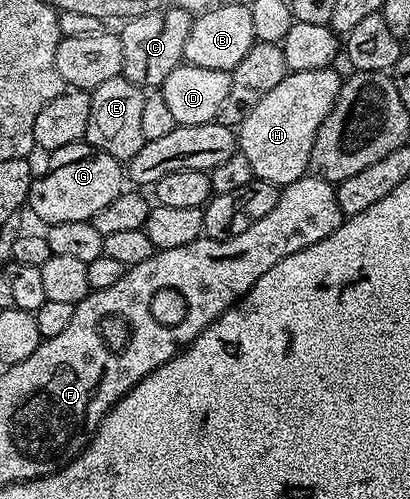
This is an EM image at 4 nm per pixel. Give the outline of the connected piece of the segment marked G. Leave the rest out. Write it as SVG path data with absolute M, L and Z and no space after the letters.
M86 142L62 146L47 157L48 169L33 179L28 191L27 207L44 226L58 222L82 222L94 218L102 206L114 202L126 188L126 168L110 154Z

